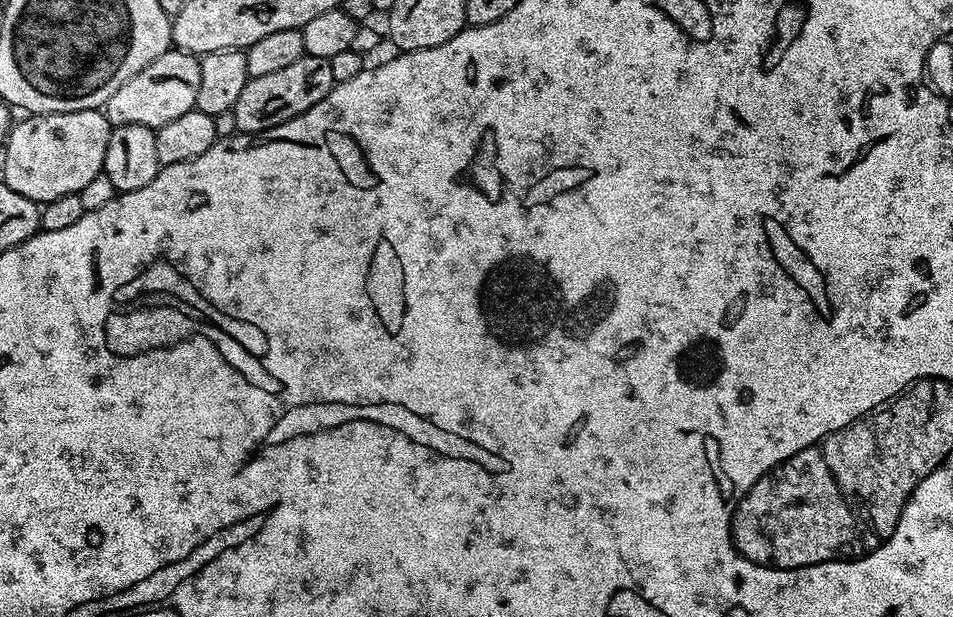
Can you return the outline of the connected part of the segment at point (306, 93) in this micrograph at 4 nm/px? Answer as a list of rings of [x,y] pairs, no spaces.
[[[307,54],[274,74],[249,78],[242,94],[238,94],[238,102],[232,107],[237,133],[265,132],[282,122],[290,122],[290,118],[310,110],[314,102],[322,102],[322,98],[330,94],[333,83],[330,62],[326,58],[314,58]]]

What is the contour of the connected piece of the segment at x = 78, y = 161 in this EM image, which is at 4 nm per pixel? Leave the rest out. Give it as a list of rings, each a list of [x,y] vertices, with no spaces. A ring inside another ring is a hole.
[[[74,110],[73,112],[45,112],[28,114],[24,121],[13,123],[8,133],[4,148],[4,176],[2,182],[14,190],[14,194],[22,194],[22,198],[30,198],[35,204],[49,204],[54,198],[62,198],[66,194],[79,194],[82,186],[87,186],[99,172],[104,170],[106,146],[110,142],[112,125],[104,117],[103,111]]]

